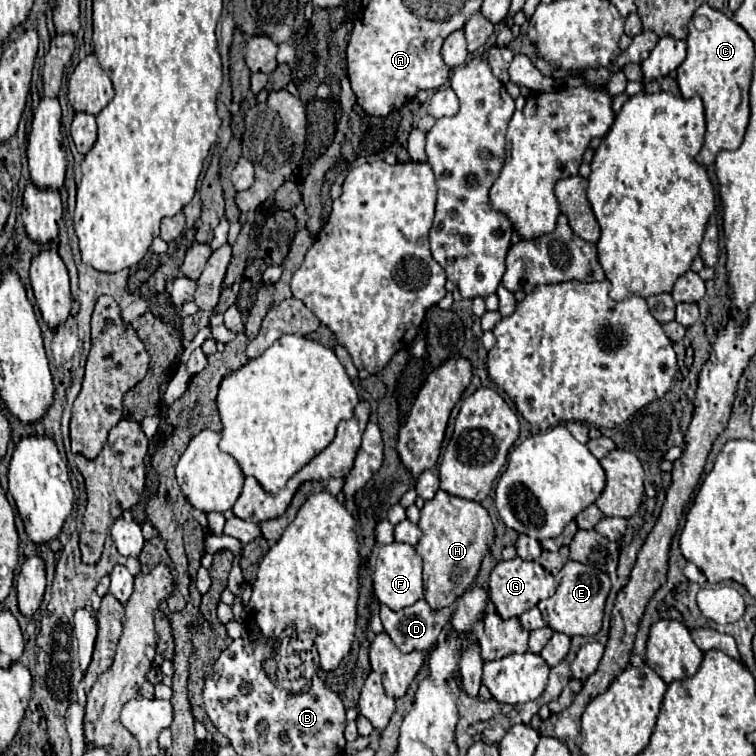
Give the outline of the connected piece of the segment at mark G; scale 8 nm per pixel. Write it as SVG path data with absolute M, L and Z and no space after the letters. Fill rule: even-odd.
M516 556L512 560L498 562L494 566L494 570L490 572L488 588L490 588L492 602L496 604L496 612L502 618L512 618L512 616L520 616L522 612L530 610L540 600L550 598L554 594L554 590L556 590L556 580L538 562L528 562L528 560L522 560L522 558Z

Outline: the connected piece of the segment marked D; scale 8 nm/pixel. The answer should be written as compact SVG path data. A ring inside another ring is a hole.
M418 600L414 606L402 610L380 608L380 618L386 634L402 652L428 650L440 638L444 626L450 620L450 608L432 610L426 600Z

